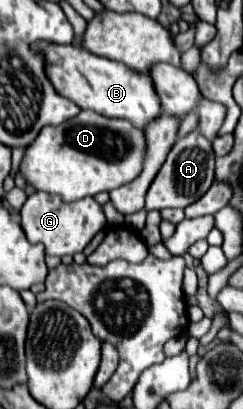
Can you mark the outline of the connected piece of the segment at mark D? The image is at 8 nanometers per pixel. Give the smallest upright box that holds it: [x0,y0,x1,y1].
[21,111,147,201]

